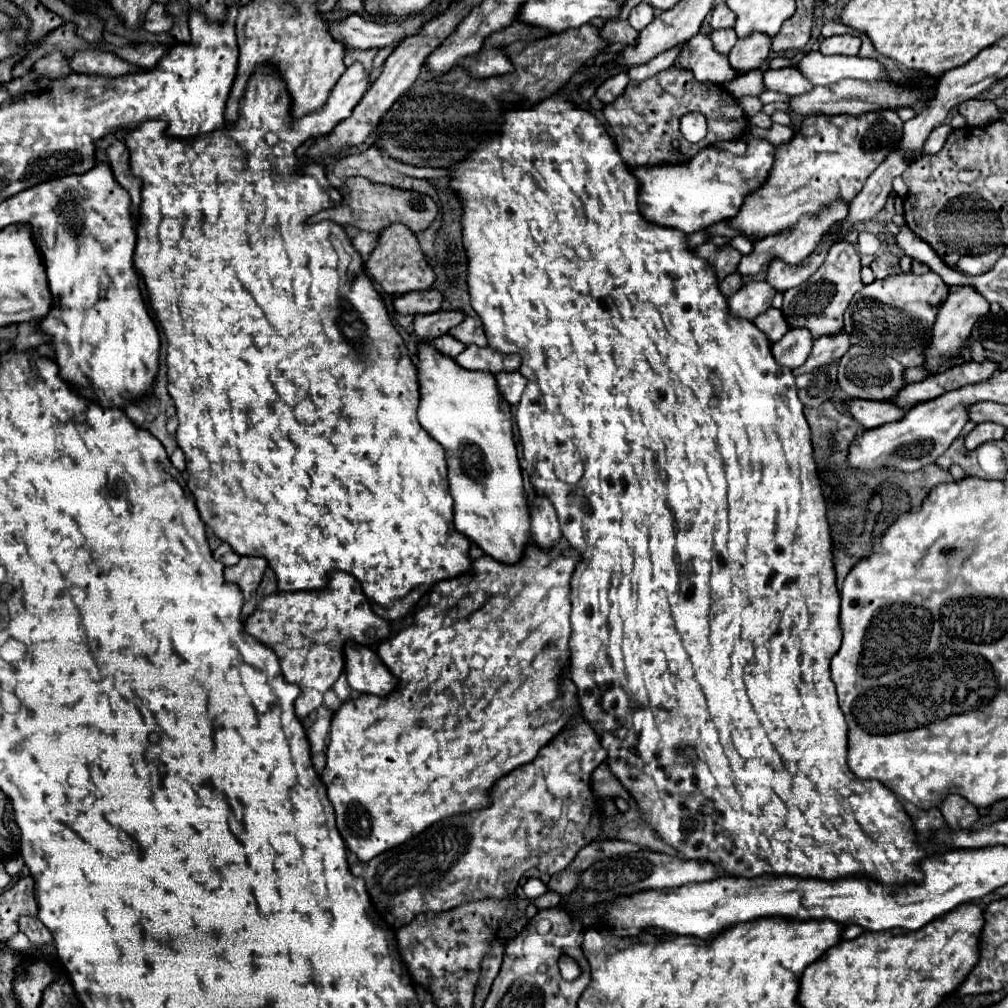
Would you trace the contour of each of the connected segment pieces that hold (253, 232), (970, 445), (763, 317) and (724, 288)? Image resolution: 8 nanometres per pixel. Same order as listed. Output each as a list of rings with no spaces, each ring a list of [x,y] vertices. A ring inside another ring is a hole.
[[[353,63],[353,65],[351,65],[351,67],[347,67],[347,71],[345,71],[345,73],[343,73],[343,75],[341,75],[341,79],[339,79],[339,81],[337,81],[337,85],[335,85],[335,89],[333,89],[333,91],[331,91],[331,97],[329,97],[329,99],[327,99],[327,105],[325,105],[325,107],[323,107],[323,109],[319,109],[319,113],[309,113],[309,115],[307,115],[307,117],[301,117],[301,119],[299,119],[299,121],[291,121],[291,115],[289,115],[289,109],[291,109],[291,97],[289,97],[289,93],[287,93],[287,89],[285,89],[285,85],[283,85],[283,79],[281,79],[281,77],[279,77],[279,73],[277,73],[277,71],[273,71],[273,69],[265,69],[265,67],[261,67],[261,69],[259,69],[259,71],[255,71],[255,75],[253,75],[253,77],[251,77],[251,81],[249,81],[249,83],[247,83],[247,91],[245,91],[245,95],[243,95],[243,99],[241,99],[241,117],[239,117],[239,121],[237,121],[237,123],[235,123],[235,125],[233,125],[233,127],[231,127],[231,129],[225,129],[225,127],[223,127],[223,129],[219,129],[219,131],[215,131],[215,133],[207,133],[207,135],[199,135],[199,137],[195,137],[195,139],[183,139],[183,141],[179,141],[179,139],[171,139],[171,137],[167,137],[167,135],[165,135],[165,133],[163,133],[163,121],[145,121],[145,123],[143,123],[143,125],[139,125],[139,127],[135,127],[135,129],[133,129],[133,131],[131,131],[131,133],[129,133],[129,135],[127,135],[127,139],[125,139],[125,145],[127,145],[127,149],[129,149],[129,155],[131,155],[131,159],[129,159],[129,161],[131,161],[131,171],[133,171],[133,173],[135,173],[135,175],[137,175],[137,177],[141,177],[141,181],[143,181],[143,189],[141,189],[141,197],[143,197],[143,213],[141,213],[141,219],[139,219],[139,225],[137,225],[137,247],[135,247],[135,269],[137,269],[137,271],[139,271],[139,275],[141,275],[141,277],[143,277],[143,281],[145,281],[145,289],[147,289],[147,295],[149,295],[149,303],[151,303],[151,309],[153,309],[153,313],[155,313],[155,317],[157,317],[157,321],[159,321],[159,325],[161,325],[161,329],[163,329],[163,333],[165,333],[165,337],[167,337],[167,367],[169,367],[169,371],[167,371],[167,379],[169,379],[169,385],[167,385],[167,389],[169,389],[169,395],[171,395],[171,397],[173,397],[173,401],[175,401],[175,407],[177,407],[177,419],[179,419],[179,427],[177,427],[177,441],[179,441],[179,437],[181,437],[181,449],[183,449],[183,453],[185,453],[185,459],[187,459],[187,473],[189,473],[189,479],[187,479],[187,487],[189,487],[189,489],[191,489],[191,493],[193,493],[193,497],[195,497],[195,503],[197,503],[197,509],[199,509],[199,515],[201,515],[201,519],[203,519],[203,523],[205,523],[205,525],[207,525],[207,527],[211,527],[211,529],[213,529],[213,533],[215,533],[215,535],[217,535],[217,537],[219,537],[219,539],[221,539],[221,541],[225,541],[225,543],[229,543],[229,545],[231,545],[231,547],[233,547],[233,551],[235,551],[235,553],[237,553],[237,555],[253,555],[253,557],[265,557],[265,559],[267,559],[267,561],[269,561],[269,565],[271,565],[271,569],[273,569],[273,571],[275,571],[275,573],[277,573],[277,581],[279,581],[279,591],[315,591],[315,589],[325,589],[325,587],[327,587],[327,581],[329,581],[329,579],[327,579],[327,575],[329,575],[329,573],[333,573],[333,571],[345,571],[345,573],[351,573],[351,575],[353,575],[353,577],[355,577],[355,579],[357,579],[357,581],[359,581],[359,583],[361,583],[361,587],[363,587],[363,591],[365,591],[365,595],[367,595],[367,599],[369,599],[369,601],[373,601],[373,603],[375,603],[375,605],[379,605],[379,609],[375,609],[375,613],[377,613],[377,615],[379,615],[379,617],[383,617],[383,619],[387,619],[387,621],[399,621],[399,619],[405,619],[405,617],[407,617],[407,615],[409,615],[409,613],[411,613],[411,611],[413,611],[413,609],[415,609],[415,605],[417,605],[417,603],[419,603],[419,599],[421,599],[421,597],[423,597],[423,595],[425,595],[425,593],[427,593],[427,591],[429,591],[429,589],[431,589],[431,585],[435,585],[435,583],[437,583],[437,581],[443,581],[443,579],[453,579],[453,577],[459,577],[459,575],[467,575],[467,573],[471,573],[471,567],[473,567],[473,561],[471,561],[471,559],[469,559],[469,549],[471,549],[471,541],[469,541],[469,539],[467,539],[467,537],[463,537],[463,535],[461,535],[461,533],[457,533],[457,531],[455,531],[455,527],[453,527],[453,497],[451,497],[451,493],[449,493],[449,483],[447,483],[447,461],[445,461],[445,449],[443,449],[443,447],[441,447],[441,445],[439,445],[439,443],[437,443],[437,441],[435,441],[435,439],[431,439],[431,437],[429,437],[429,433],[425,433],[425,429],[423,429],[423,427],[421,427],[421,425],[419,425],[419,421],[417,421],[417,409],[419,409],[419,395],[421,395],[421,393],[419,393],[419,377],[417,377],[417,369],[415,369],[415,365],[413,365],[413,361],[411,361],[411,357],[409,357],[409,351],[407,351],[407,347],[405,347],[405,343],[403,343],[403,339],[401,339],[401,335],[399,335],[399,333],[397,333],[397,329],[395,329],[395,327],[393,327],[393,323],[391,323],[391,317],[389,317],[389,313],[387,313],[387,309],[385,309],[385,305],[383,305],[383,301],[381,301],[381,297],[379,297],[379,293],[377,293],[377,291],[375,291],[375,287],[373,287],[373,283],[371,283],[371,279],[369,279],[369,277],[367,277],[367,275],[365,275],[365,273],[363,273],[363,259],[361,259],[361,255],[359,255],[359,253],[357,253],[357,251],[355,251],[355,249],[353,249],[353,245],[351,245],[351,241],[349,241],[349,237],[347,237],[347,233],[345,233],[345,231],[343,231],[343,227],[341,227],[341,225],[335,225],[335,223],[315,223],[315,225],[305,225],[305,223],[303,223],[303,221],[305,221],[305,219],[307,219],[307,217],[311,217],[311,215],[315,215],[315,213],[317,213],[317,211],[321,211],[321,209],[327,209],[327,207],[331,207],[331,205],[339,205],[339,201],[341,201],[341,195],[339,195],[339,191],[337,191],[337,189],[335,189],[335,187],[331,187],[331,185],[329,185],[329,183],[327,183],[327,179],[325,179],[325,167],[323,167],[323,165],[317,165],[317,163],[311,163],[311,165],[307,165],[307,167],[305,167],[305,169],[299,169],[299,161],[297,161],[297,157],[295,157],[295,149],[297,149],[297,147],[299,147],[299,145],[301,145],[301,143],[303,143],[303,141],[307,141],[307,139],[311,139],[311,137],[317,137],[317,135],[327,135],[327,133],[329,133],[329,131],[331,131],[331,129],[333,129],[333,127],[335,127],[335,125],[337,125],[337,123],[339,123],[339,121],[343,121],[343,119],[345,119],[345,117],[349,117],[349,115],[351,115],[351,111],[353,111],[353,107],[355,107],[355,105],[357,105],[357,103],[359,103],[359,101],[361,101],[361,97],[363,97],[363,95],[365,95],[365,93],[367,93],[367,89],[369,89],[369,87],[371,87],[371,83],[373,83],[373,79],[371,79],[371,77],[369,77],[369,73],[367,73],[367,71],[365,71],[365,67],[363,67],[363,65],[361,65],[361,63]],[[245,159],[247,159],[247,161],[271,161],[271,163],[267,163],[267,165],[271,165],[271,167],[269,167],[269,169],[263,169],[263,171],[251,171],[251,169],[249,169],[249,167],[247,167],[247,169],[245,169],[245,167],[243,167],[243,165],[245,165],[245,163],[243,163],[243,161],[245,161]],[[329,235],[335,235],[335,237],[341,237],[341,243],[343,243],[343,247],[345,247],[345,251],[347,251],[347,253],[349,253],[349,255],[351,255],[351,263],[349,263],[349,269],[347,269],[347,279],[345,279],[345,281],[341,281],[341,275],[339,275],[339,269],[337,269],[337,261],[339,261],[339,257],[337,257],[337,251],[335,251],[335,249],[333,249],[333,245],[331,245],[331,241],[329,241]]]
[[[991,421],[979,423],[979,425],[965,437],[965,447],[971,451],[971,449],[975,449],[975,447],[987,443],[987,441],[1003,439],[1005,431],[1007,431],[1007,427],[1003,427],[1003,425],[999,425],[999,423],[991,423]]]
[[[773,307],[767,309],[767,313],[761,313],[759,317],[755,317],[753,323],[757,325],[759,331],[763,331],[767,335],[767,339],[771,343],[779,341],[787,333],[787,329],[789,329],[787,323],[783,321],[783,315],[779,313],[779,309],[773,309]]]
[[[731,273],[727,279],[723,279],[723,281],[719,283],[719,289],[721,289],[721,295],[729,299],[741,285],[743,285],[743,279],[739,277],[739,273]]]

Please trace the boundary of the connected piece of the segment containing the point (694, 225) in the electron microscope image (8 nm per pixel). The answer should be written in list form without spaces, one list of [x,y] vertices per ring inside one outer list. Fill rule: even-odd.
[[[757,139],[749,141],[747,153],[741,157],[723,149],[705,147],[685,165],[629,167],[631,175],[639,181],[639,211],[647,221],[683,233],[703,231],[727,217],[735,217],[743,197],[767,179],[773,165],[773,149],[771,143]]]

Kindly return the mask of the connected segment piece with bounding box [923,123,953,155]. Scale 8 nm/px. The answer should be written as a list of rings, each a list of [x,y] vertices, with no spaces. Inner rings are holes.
[[[943,123],[943,125],[939,125],[939,127],[935,127],[933,131],[931,131],[931,135],[927,137],[927,141],[925,141],[925,145],[923,145],[923,153],[937,153],[941,147],[943,147],[943,143],[947,141],[947,137],[949,137],[949,133],[953,131],[953,127],[951,125],[947,125],[947,123]]]

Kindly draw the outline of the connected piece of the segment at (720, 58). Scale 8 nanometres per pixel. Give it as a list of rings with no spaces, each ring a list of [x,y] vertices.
[[[701,33],[691,37],[681,47],[681,53],[675,59],[673,67],[693,73],[693,77],[697,81],[723,83],[723,81],[731,81],[735,77],[731,73],[731,67],[727,67],[727,55],[717,53],[713,49],[711,39]]]

